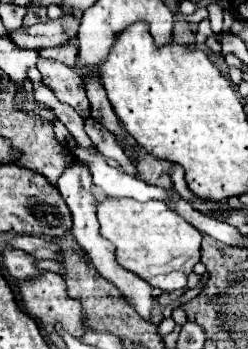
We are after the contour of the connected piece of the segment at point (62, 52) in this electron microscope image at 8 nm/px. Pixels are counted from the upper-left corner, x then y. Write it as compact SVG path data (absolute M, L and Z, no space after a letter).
M62 44L62 46L52 46L52 48L46 48L46 50L38 50L40 58L46 58L46 60L58 60L58 62L64 62L66 66L74 68L76 64L76 56L78 56L78 48L74 44Z

